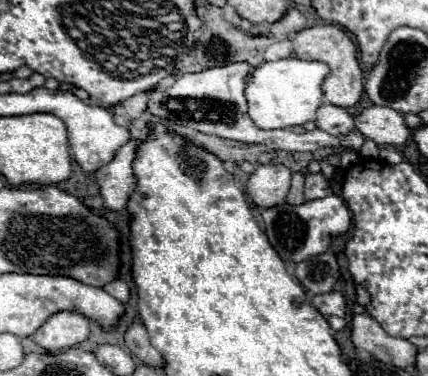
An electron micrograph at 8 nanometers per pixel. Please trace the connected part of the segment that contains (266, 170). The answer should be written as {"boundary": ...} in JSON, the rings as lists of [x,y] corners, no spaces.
{"boundary":[[[258,164],[248,178],[248,194],[260,208],[280,206],[288,194],[292,172],[286,166],[262,166]]]}

